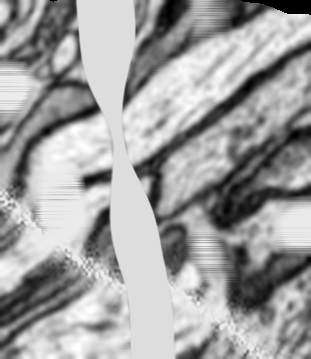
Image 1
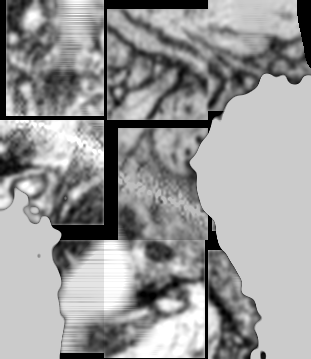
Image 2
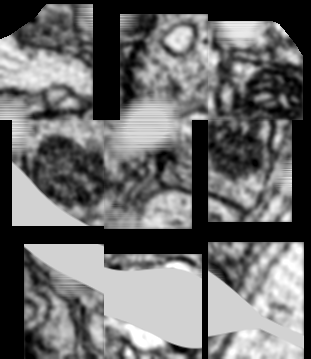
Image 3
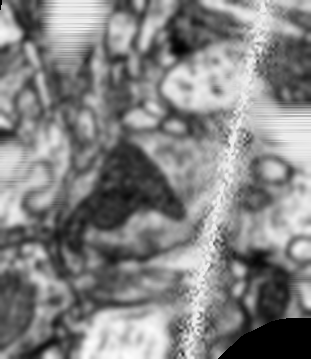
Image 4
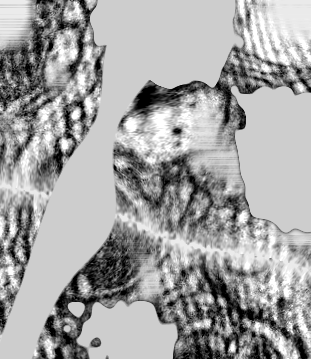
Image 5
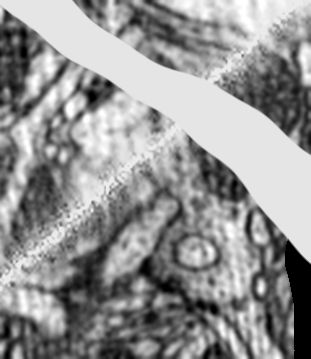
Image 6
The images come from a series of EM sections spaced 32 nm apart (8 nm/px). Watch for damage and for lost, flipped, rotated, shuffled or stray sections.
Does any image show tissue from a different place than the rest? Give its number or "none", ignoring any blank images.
1

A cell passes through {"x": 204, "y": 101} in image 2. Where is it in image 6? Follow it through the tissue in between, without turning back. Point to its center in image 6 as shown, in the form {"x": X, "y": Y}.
{"x": 115, "y": 125}

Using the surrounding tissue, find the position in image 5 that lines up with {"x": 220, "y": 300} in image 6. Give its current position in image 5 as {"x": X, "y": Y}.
{"x": 264, "y": 303}

